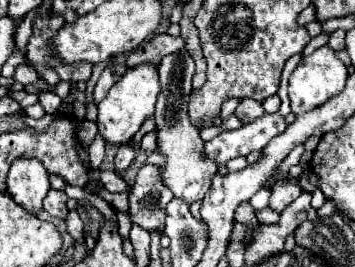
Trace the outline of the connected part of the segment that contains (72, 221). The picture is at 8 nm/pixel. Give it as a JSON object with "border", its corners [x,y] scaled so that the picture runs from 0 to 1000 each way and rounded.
{"border":[[[214,787],[192,801],[192,816],[186,816],[186,846],[192,846],[192,876],[208,891],[214,914],[237,906],[237,861],[231,861],[237,839],[231,839],[231,824],[225,824],[225,809],[220,809]]]}

